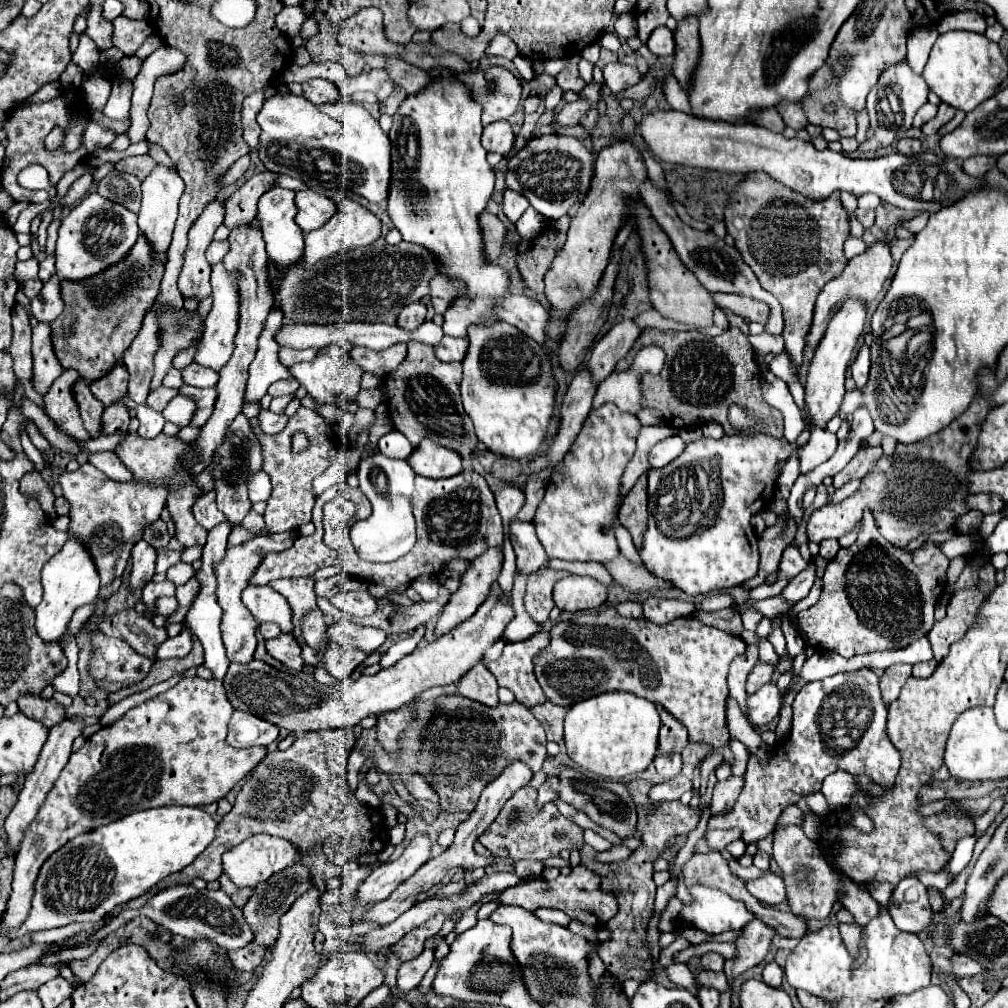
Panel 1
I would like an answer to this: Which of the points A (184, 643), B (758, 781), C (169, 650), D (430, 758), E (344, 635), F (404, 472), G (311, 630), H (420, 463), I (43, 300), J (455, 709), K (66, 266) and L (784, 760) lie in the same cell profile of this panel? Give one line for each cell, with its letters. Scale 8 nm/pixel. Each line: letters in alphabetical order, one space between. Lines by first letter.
A C
B L
D J
E
F
G
H
I
K

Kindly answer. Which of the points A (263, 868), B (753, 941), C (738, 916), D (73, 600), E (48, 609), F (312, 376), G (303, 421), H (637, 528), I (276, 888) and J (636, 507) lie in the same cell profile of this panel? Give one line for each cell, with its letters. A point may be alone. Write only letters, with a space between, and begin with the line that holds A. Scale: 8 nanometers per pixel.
A
B
C
D E
F
G
H J
I

